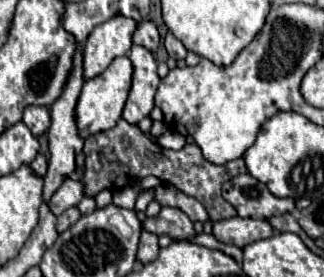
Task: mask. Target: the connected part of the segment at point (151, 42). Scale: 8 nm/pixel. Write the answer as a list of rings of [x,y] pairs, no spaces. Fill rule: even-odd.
[[[140,21],[138,27],[136,27],[136,31],[134,31],[134,35],[132,35],[132,41],[136,45],[140,43],[142,47],[146,47],[146,49],[150,49],[154,53],[156,47],[158,47],[158,43],[160,43],[160,35],[158,35],[156,25],[152,21]]]

